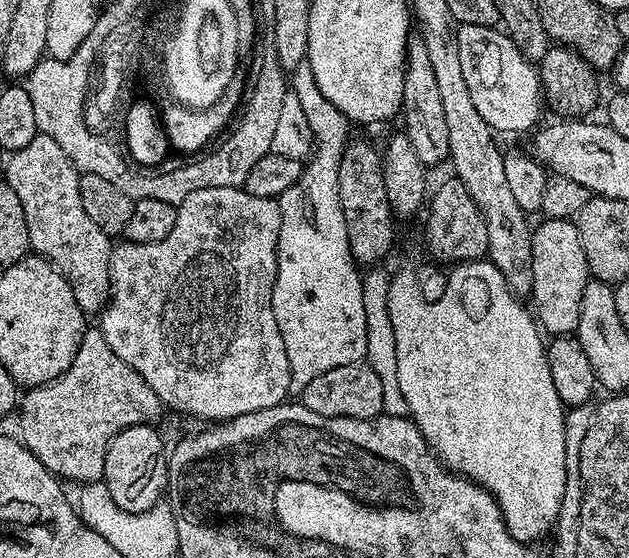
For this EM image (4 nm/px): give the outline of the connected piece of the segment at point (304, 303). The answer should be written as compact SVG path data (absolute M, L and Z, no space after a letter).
M302 63L296 66L289 77L289 89L290 92L297 95L297 100L301 102L301 108L304 109L305 115L309 119L309 131L313 138L313 152L309 160L304 164L303 173L297 179L297 183L293 183L293 187L289 187L289 191L285 191L277 198L279 210L281 211L281 235L279 236L279 246L277 247L277 279L273 283L273 299L271 302L273 303L273 315L277 319L277 331L281 331L281 340L285 343L285 355L289 359L292 390L301 391L312 379L317 379L317 375L323 374L324 371L333 371L333 367L345 367L345 363L363 361L367 356L367 332L365 331L363 278L360 266L351 254L349 235L345 231L345 215L341 211L341 199L339 198L339 164L341 163L343 149L349 144L349 136L347 137L349 122L344 113L337 111L337 107L333 107L333 103L329 103L329 99L325 99L325 95L321 95L321 91L311 74L310 65Z

